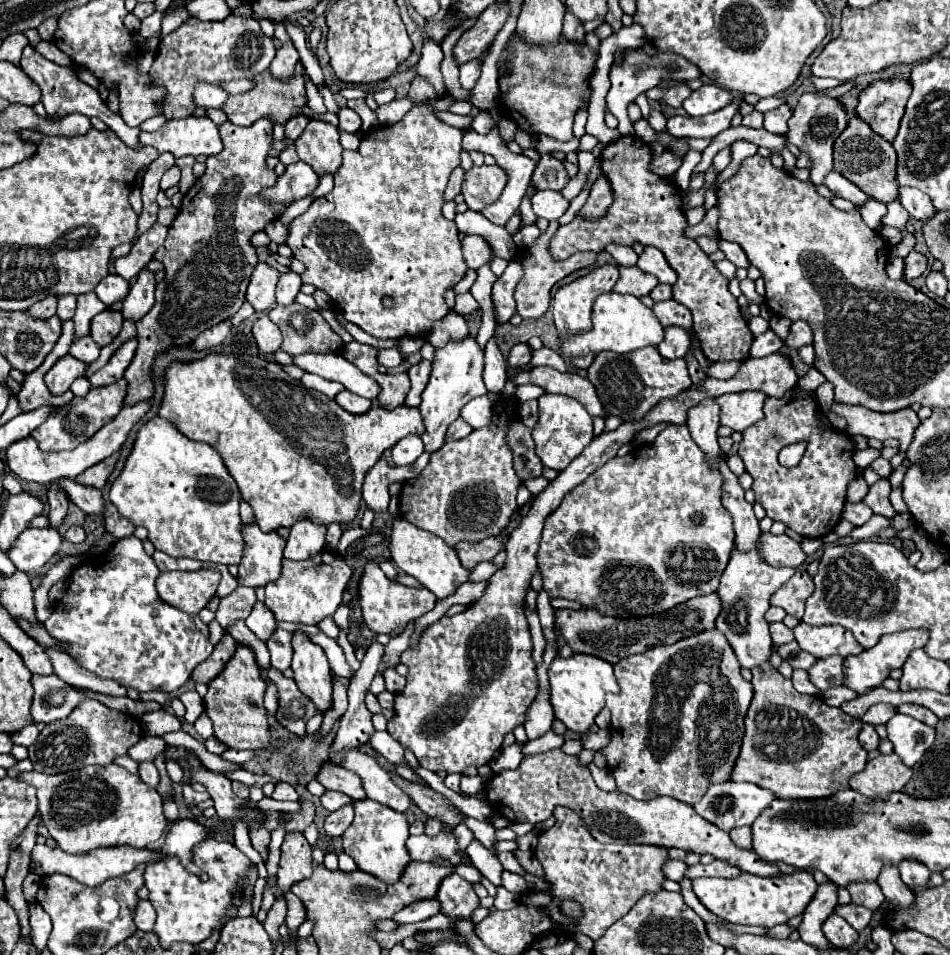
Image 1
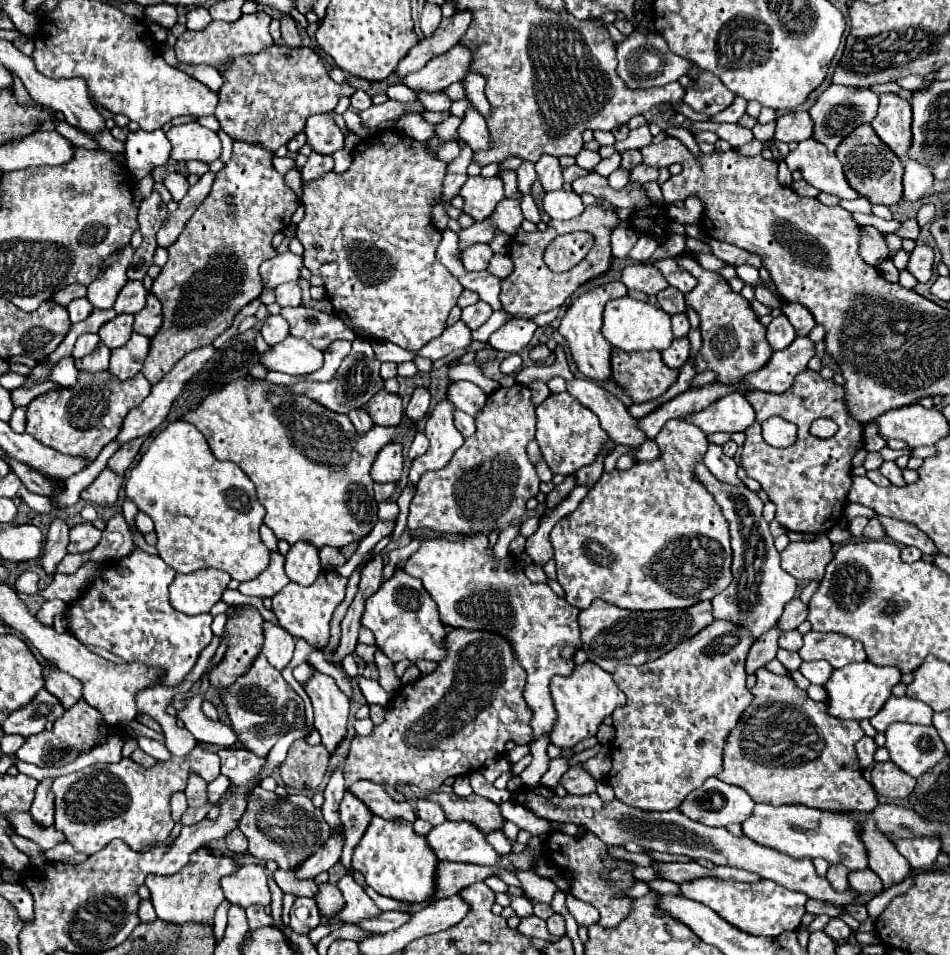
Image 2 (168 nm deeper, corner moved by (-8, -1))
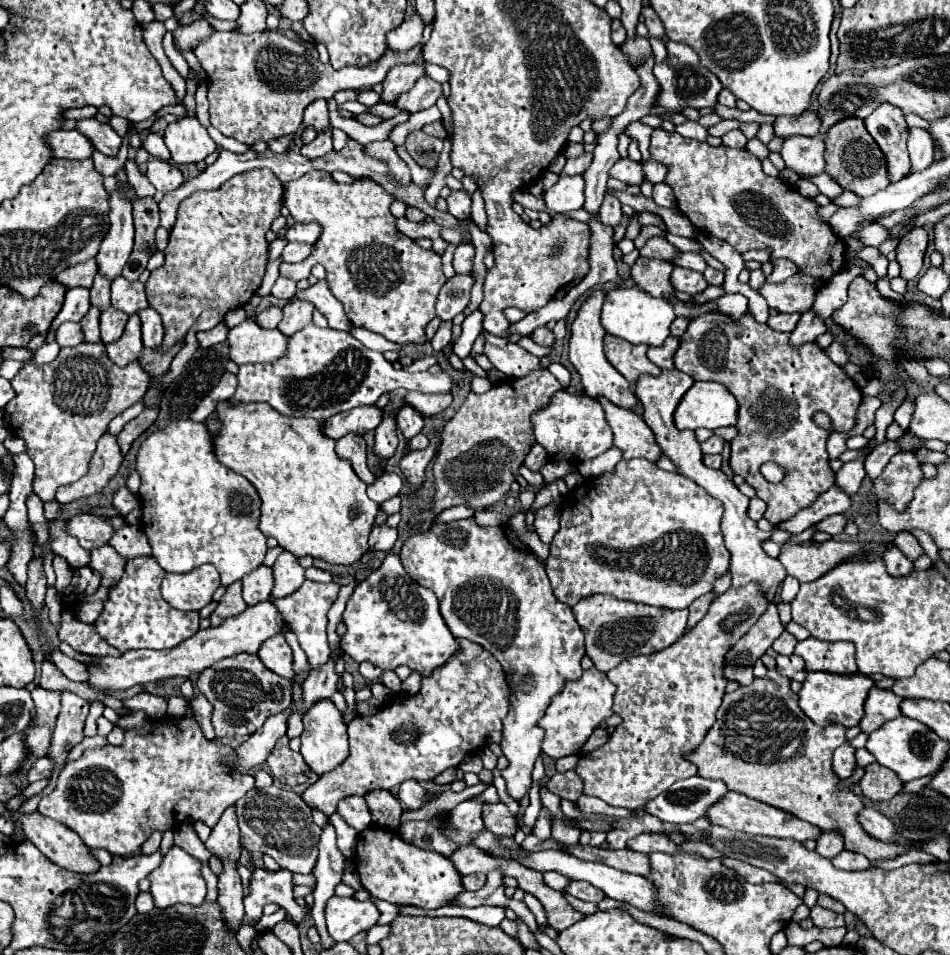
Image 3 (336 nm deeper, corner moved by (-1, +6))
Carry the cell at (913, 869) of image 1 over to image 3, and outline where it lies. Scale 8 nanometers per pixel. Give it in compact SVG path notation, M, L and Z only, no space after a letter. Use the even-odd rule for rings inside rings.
M873 807L861 809L859 815L857 815L857 821L863 827L863 831L869 833L871 837L875 837L875 839L891 843L893 837L897 835L897 831L893 831L893 823L889 823L889 819L885 819L885 815L875 811Z

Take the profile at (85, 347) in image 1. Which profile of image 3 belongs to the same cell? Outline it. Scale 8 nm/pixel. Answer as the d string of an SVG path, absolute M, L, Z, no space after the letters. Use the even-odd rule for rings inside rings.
M61 323L57 327L57 335L55 335L57 343L61 347L75 347L79 343L83 343L83 331L81 331L81 325L79 323Z

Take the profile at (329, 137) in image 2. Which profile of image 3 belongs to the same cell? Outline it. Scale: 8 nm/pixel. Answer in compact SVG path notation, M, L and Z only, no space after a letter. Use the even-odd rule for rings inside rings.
M315 99L313 103L307 105L303 125L311 127L315 131L323 131L325 127L329 127L329 111L327 111L327 101L325 99Z

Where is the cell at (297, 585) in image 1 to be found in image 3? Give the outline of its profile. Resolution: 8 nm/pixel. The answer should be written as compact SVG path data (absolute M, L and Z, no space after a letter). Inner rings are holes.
M305 581L293 595L289 595L285 599L277 599L277 603L275 603L279 607L285 623L299 637L301 649L307 653L307 661L313 671L323 667L331 655L331 649L327 643L327 611L333 605L333 601L337 599L337 593L339 593L339 585L333 581L331 583Z

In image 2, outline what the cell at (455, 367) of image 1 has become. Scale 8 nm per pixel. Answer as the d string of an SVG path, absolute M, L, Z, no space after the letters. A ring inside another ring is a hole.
M444 396L434 404L430 418L426 420L424 434L430 440L430 448L424 456L416 458L410 468L410 482L416 484L426 470L440 470L454 456L454 452L464 444L464 436L454 426L456 406Z

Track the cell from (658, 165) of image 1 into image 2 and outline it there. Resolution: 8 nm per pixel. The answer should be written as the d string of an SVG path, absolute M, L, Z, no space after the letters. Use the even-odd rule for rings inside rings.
M638 164L638 166L632 168L630 178L632 178L632 182L638 182L638 184L656 182L658 180L658 168L652 168L652 166L646 166L646 164Z

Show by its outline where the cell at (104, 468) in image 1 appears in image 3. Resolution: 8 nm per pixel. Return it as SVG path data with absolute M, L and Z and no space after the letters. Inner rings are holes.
M153 407L153 409L145 409L141 415L137 415L135 419L131 419L131 421L123 427L123 431L117 435L121 453L127 453L127 451L131 449L133 441L135 441L141 433L145 433L145 431L155 423L157 415L159 415L159 409L157 409L157 407Z

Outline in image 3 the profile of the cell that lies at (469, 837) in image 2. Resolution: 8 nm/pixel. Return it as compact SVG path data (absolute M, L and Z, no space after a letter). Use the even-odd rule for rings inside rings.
M489 785L483 793L473 799L459 803L451 813L449 821L453 821L453 833L445 831L457 845L467 845L469 839L483 829L483 805L497 803L497 789Z

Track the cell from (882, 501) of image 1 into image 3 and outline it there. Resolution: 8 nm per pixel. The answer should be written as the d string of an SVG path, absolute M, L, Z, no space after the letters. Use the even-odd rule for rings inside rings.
M887 439L887 441L883 441L881 445L877 445L877 447L869 453L869 457L867 457L867 461L865 461L865 471L867 471L867 475L869 475L871 479L877 477L877 475L881 475L883 467L889 463L889 459L891 459L895 453L899 453L899 443L897 443L897 441Z

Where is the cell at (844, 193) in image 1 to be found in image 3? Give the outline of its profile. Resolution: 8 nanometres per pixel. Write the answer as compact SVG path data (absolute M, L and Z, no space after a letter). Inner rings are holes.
M787 137L779 153L787 167L799 175L817 175L825 169L825 145L821 137Z

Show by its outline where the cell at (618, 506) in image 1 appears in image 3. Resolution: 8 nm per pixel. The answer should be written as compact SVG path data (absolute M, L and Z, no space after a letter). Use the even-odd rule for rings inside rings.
M647 459L619 461L611 473L585 481L561 501L561 529L553 537L551 555L545 563L553 595L575 605L587 595L609 593L617 599L667 609L687 609L695 599L711 591L713 581L729 567L729 551L723 545L723 505L695 481L667 473Z

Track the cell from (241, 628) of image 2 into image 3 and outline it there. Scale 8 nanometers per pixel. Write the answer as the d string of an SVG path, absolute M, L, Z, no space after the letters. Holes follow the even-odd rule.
M241 581L229 585L225 589L225 595L221 597L217 609L211 613L211 625L217 625L217 623L223 623L229 615L239 615L241 611L247 609L247 603L243 601L241 597Z

